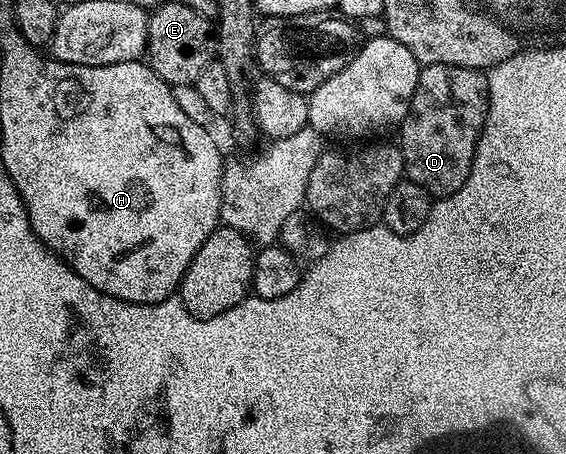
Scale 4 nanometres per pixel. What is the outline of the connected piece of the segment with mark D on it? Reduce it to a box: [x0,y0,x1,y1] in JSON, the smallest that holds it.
[398,66,488,199]

